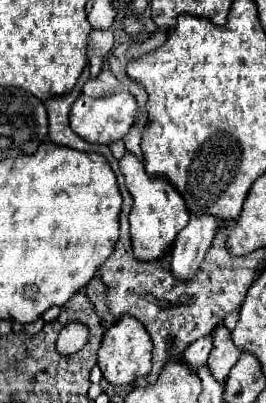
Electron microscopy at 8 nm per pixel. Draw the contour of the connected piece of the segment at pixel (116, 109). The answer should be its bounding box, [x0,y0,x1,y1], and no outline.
[69,66,137,144]

